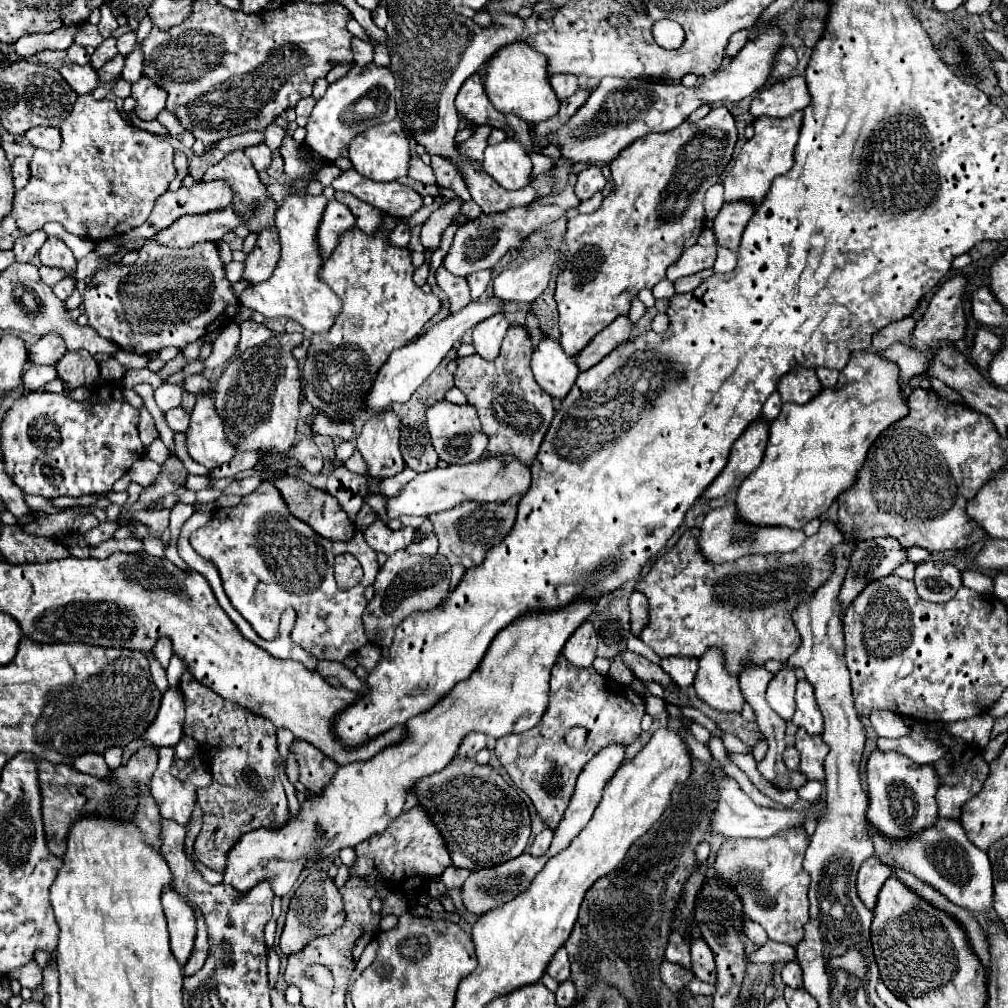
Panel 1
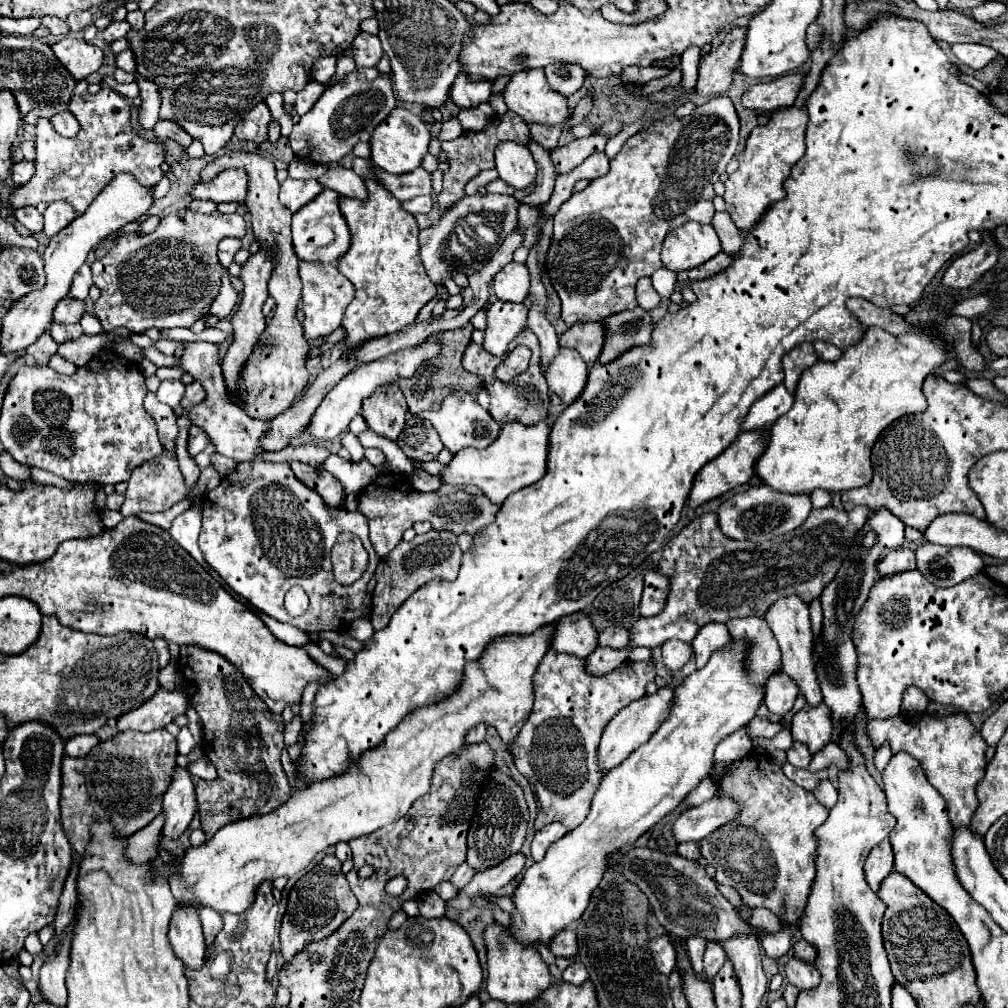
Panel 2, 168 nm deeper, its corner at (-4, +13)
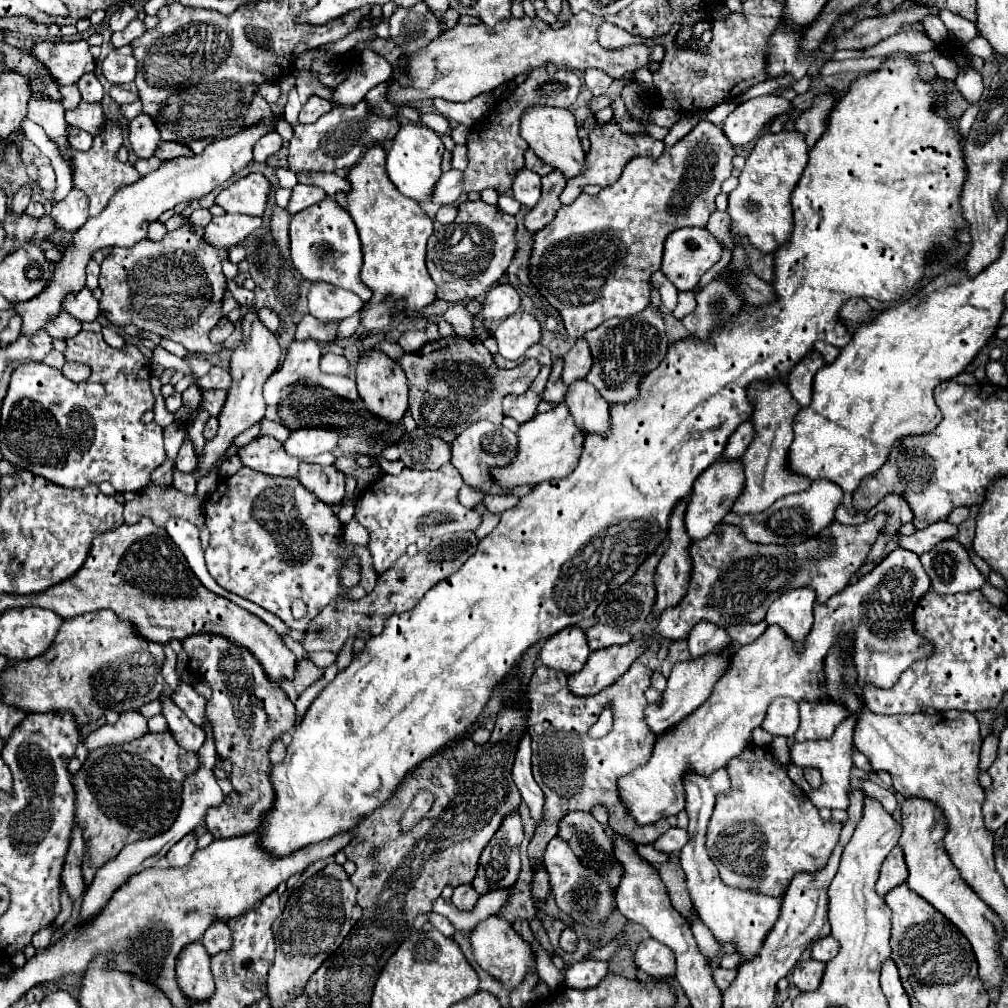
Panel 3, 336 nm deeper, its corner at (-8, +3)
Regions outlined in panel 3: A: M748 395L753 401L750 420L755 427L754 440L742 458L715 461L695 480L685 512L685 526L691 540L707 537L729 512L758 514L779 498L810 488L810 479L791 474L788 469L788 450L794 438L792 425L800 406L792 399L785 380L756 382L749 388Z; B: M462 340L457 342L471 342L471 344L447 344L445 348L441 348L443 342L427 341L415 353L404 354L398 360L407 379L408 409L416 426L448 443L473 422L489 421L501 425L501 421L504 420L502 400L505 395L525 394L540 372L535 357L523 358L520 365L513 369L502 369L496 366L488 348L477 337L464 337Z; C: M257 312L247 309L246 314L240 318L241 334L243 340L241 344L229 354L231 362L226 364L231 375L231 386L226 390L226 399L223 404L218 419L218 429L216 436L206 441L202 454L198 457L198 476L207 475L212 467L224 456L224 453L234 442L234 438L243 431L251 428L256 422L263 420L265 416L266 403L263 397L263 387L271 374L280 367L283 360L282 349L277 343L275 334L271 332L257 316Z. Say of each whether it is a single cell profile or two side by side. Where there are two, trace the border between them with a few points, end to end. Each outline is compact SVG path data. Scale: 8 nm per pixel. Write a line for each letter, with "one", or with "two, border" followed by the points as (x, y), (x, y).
A: two, border (740, 458), (744, 482), (742, 492), (731, 506), (732, 510)
B: one
C: one

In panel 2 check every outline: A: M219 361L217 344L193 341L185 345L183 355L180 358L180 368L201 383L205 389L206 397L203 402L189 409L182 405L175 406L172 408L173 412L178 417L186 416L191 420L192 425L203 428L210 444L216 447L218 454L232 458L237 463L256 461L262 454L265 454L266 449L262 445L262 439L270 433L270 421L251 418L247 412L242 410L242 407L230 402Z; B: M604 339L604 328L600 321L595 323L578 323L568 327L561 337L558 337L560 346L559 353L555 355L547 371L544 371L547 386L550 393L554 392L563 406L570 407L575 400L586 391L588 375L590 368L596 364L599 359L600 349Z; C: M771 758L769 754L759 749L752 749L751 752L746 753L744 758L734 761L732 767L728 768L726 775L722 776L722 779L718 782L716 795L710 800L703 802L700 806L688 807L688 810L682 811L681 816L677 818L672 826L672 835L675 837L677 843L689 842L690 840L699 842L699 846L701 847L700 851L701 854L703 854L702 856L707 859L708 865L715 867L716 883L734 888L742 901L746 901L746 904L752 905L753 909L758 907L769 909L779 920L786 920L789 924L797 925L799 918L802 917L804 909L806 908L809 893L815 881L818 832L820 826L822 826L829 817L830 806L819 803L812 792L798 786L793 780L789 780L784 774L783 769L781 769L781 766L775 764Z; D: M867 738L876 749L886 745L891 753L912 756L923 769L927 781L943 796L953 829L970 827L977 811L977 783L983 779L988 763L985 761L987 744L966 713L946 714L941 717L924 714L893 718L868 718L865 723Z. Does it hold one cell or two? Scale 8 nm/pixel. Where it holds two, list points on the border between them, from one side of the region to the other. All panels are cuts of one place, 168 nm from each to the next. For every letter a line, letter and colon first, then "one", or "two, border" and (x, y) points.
A: one
B: two, border (560, 349), (565, 347), (572, 348), (589, 369)
C: two, border (716, 795), (732, 799), (738, 806), (738, 814), (717, 827), (699, 842)
D: one

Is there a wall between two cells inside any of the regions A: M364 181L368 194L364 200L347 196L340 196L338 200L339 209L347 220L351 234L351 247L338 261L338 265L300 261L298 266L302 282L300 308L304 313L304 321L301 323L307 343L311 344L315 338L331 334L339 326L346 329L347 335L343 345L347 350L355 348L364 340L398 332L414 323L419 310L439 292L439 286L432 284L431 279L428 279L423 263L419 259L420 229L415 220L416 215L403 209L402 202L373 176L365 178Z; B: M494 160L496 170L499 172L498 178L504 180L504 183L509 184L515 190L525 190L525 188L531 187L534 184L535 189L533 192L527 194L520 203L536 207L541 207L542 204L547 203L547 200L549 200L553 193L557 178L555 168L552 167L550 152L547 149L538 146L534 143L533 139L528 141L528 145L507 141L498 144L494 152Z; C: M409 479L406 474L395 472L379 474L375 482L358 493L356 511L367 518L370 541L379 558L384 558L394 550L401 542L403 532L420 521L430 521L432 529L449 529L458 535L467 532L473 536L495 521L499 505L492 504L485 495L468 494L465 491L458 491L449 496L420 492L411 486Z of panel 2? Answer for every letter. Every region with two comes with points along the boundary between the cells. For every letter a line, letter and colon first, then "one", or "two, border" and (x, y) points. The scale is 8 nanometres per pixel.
A: two, border (336, 265), (354, 287), (355, 291), (352, 300), (344, 309), (342, 325)
B: two, border (528, 145), (528, 150), (536, 164), (534, 183)
C: one

